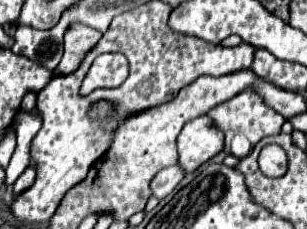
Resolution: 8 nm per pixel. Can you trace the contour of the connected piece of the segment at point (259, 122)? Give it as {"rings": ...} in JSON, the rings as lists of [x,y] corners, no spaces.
{"rings":[[[252,89],[238,93],[222,105],[216,105],[208,111],[208,117],[212,125],[224,133],[224,153],[230,153],[230,141],[234,135],[246,135],[248,141],[256,145],[262,137],[280,133],[284,123],[284,117],[268,107]]]}

